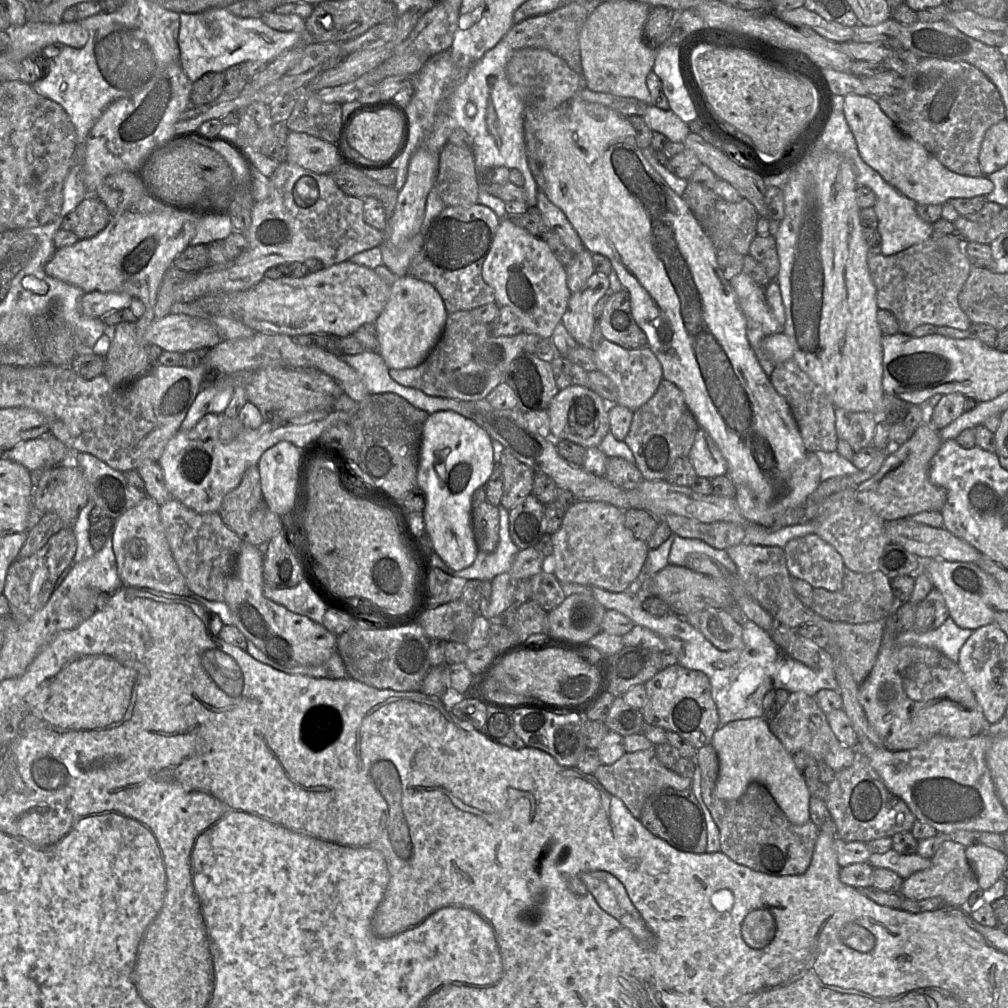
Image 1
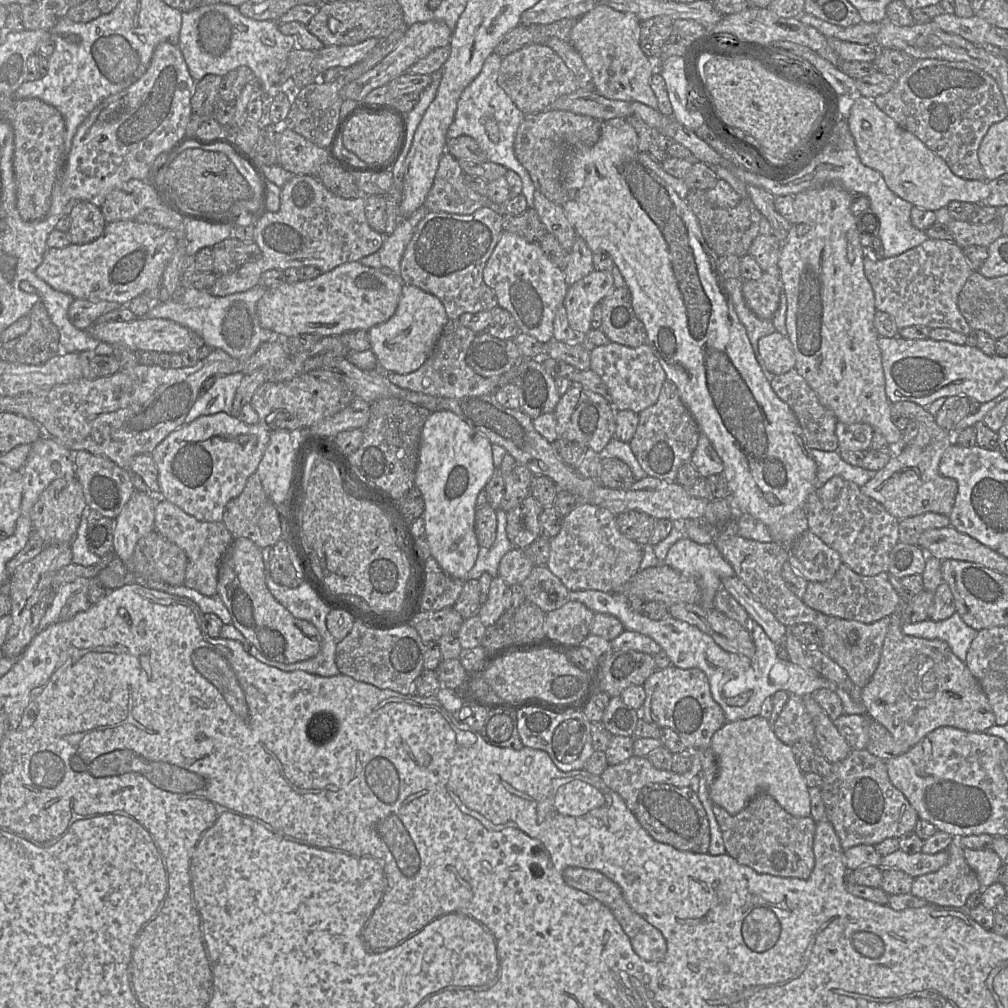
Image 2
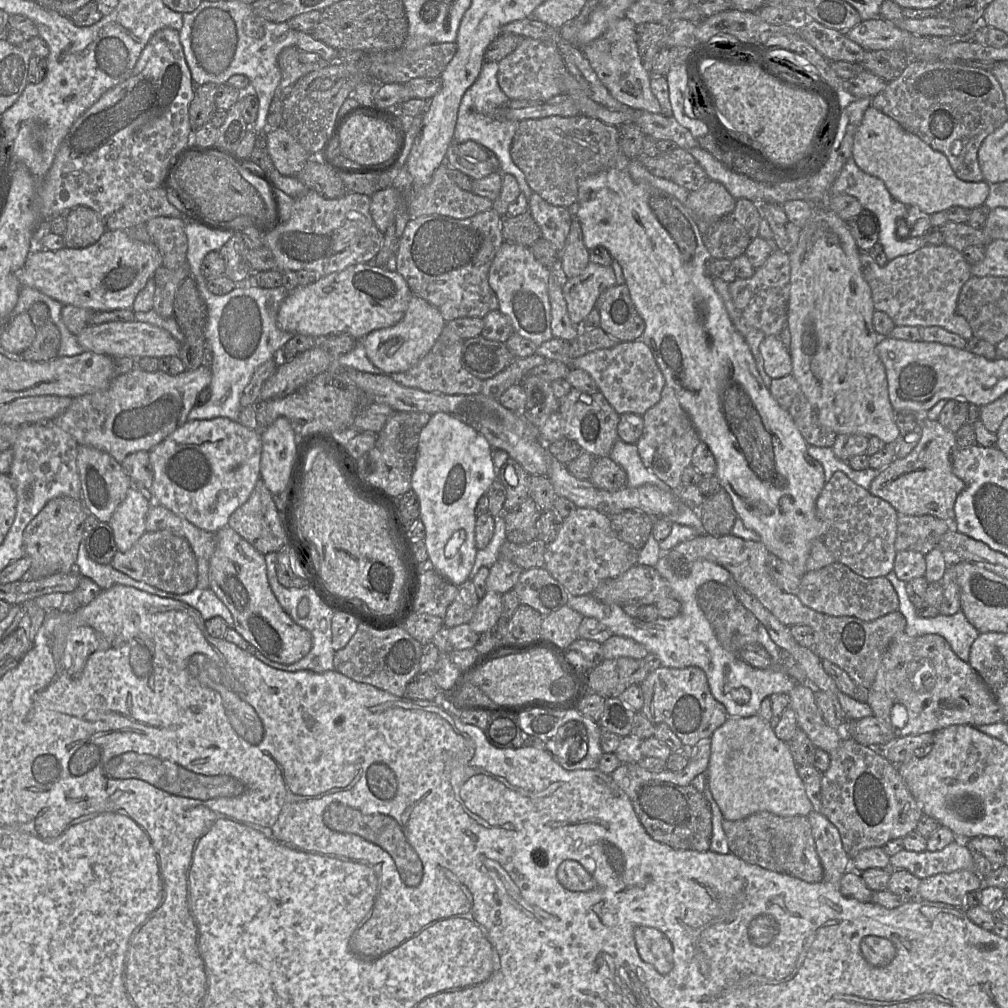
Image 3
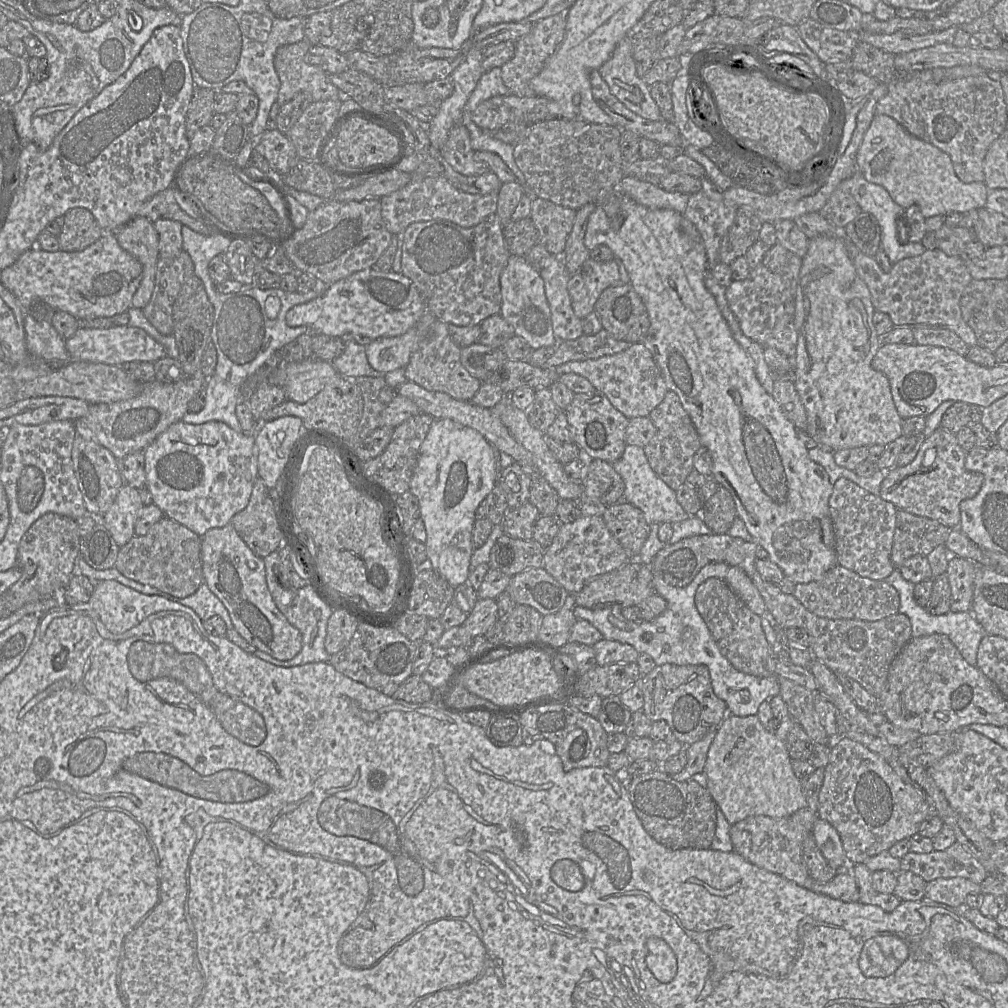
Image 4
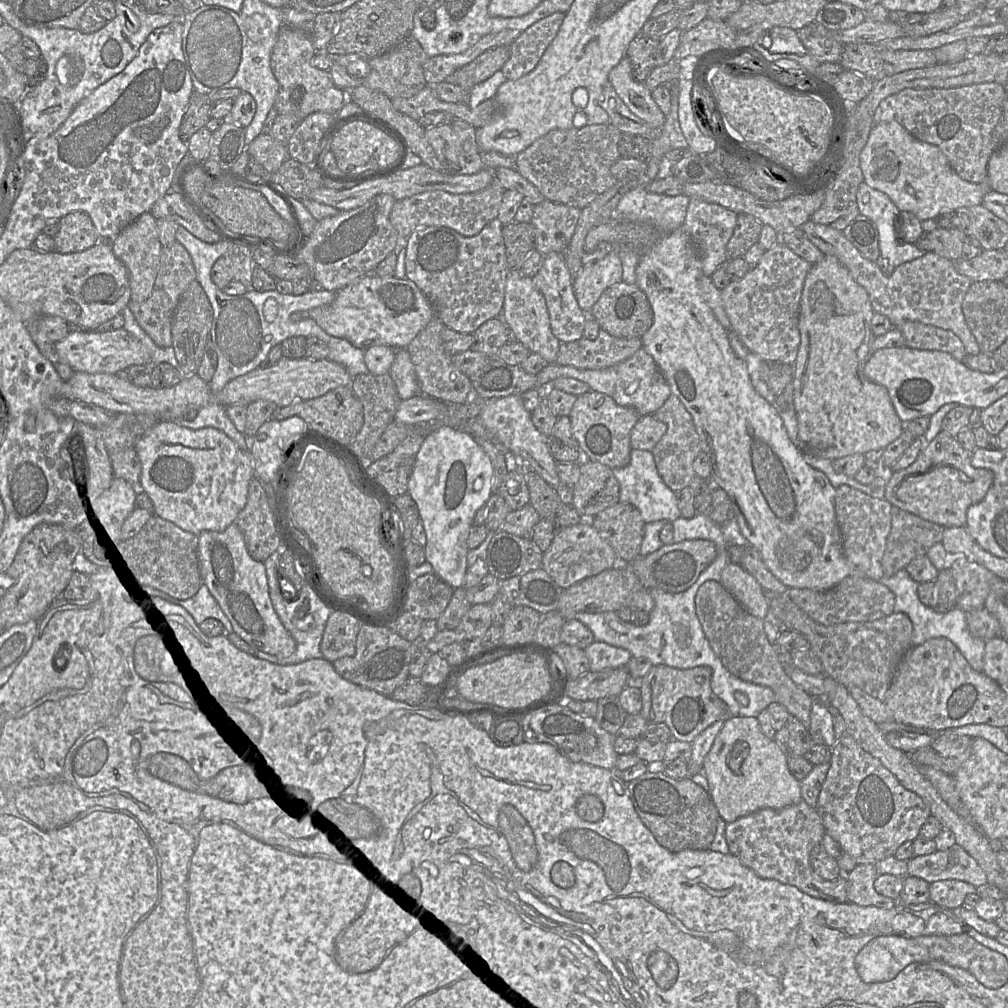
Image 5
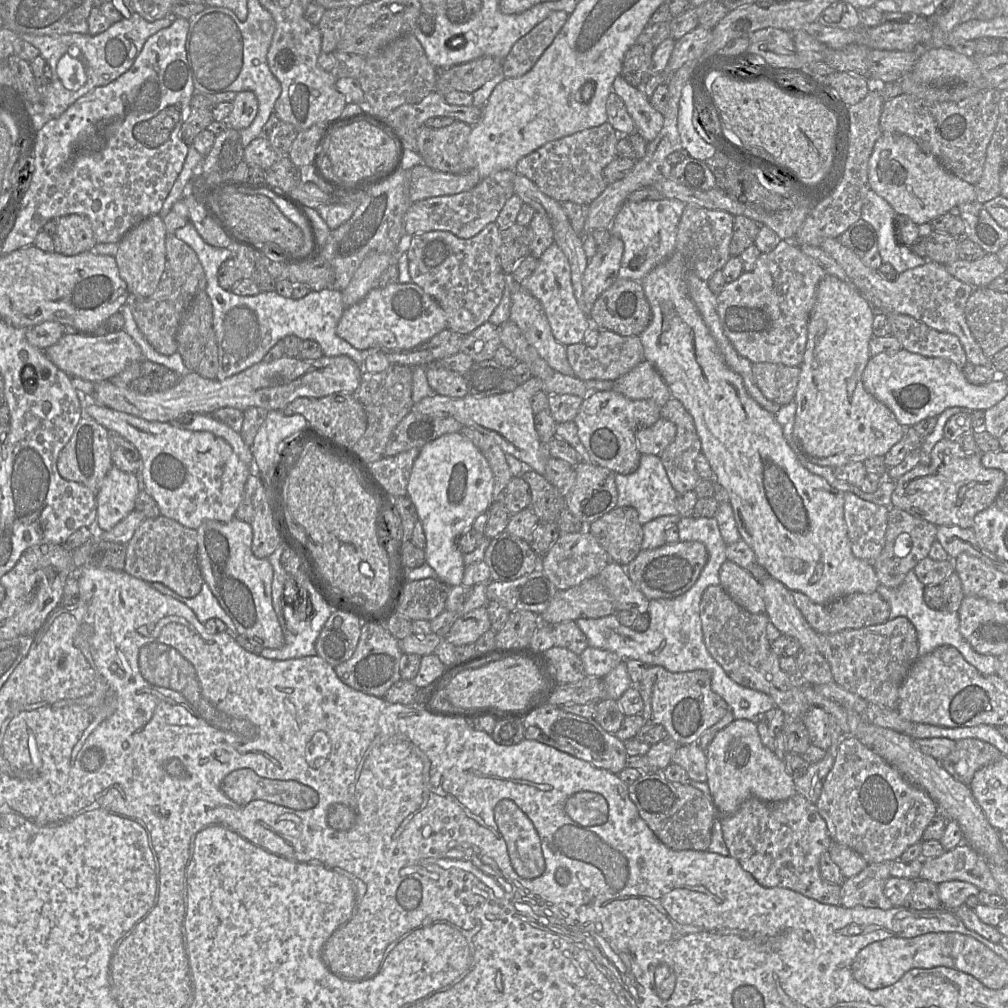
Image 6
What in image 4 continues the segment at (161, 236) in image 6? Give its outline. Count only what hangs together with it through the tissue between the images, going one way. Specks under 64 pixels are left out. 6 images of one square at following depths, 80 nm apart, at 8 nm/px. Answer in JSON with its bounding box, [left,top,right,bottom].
[114,216,159,309]

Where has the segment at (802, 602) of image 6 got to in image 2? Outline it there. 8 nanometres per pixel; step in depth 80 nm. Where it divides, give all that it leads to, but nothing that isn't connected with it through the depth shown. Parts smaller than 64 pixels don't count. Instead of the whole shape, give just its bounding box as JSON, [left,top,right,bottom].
[801,563,901,624]

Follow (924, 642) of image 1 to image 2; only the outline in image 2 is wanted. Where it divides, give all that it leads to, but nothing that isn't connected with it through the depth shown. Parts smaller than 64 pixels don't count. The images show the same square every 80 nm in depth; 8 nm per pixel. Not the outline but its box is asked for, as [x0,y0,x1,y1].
[903,613,978,663]

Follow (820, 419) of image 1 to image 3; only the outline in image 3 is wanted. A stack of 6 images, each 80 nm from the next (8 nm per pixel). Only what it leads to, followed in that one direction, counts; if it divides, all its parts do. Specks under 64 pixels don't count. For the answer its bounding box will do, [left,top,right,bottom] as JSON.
[770,374,837,447]

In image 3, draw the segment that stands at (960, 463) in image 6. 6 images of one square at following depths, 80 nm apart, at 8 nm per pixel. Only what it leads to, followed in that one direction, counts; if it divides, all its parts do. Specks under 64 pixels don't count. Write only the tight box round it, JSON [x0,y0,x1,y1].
[869,412,965,523]

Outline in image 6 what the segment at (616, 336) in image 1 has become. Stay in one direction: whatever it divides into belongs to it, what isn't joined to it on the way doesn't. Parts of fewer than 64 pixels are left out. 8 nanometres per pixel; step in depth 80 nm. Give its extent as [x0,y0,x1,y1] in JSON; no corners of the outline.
[589,279,650,336]

